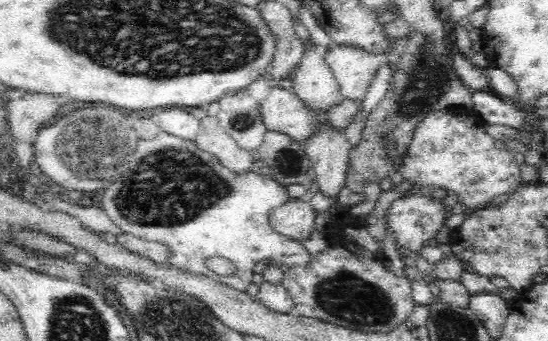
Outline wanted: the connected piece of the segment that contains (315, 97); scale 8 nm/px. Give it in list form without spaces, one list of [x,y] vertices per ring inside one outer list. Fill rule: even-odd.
[[[294,23],[294,27],[297,37],[308,42],[308,47],[296,69],[291,91],[312,109],[327,109],[335,103],[341,103],[345,97],[326,62],[324,51],[313,44],[302,23]]]

